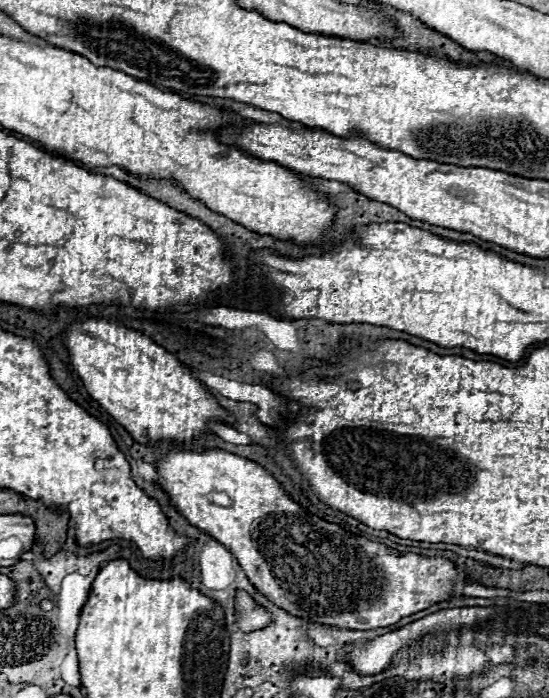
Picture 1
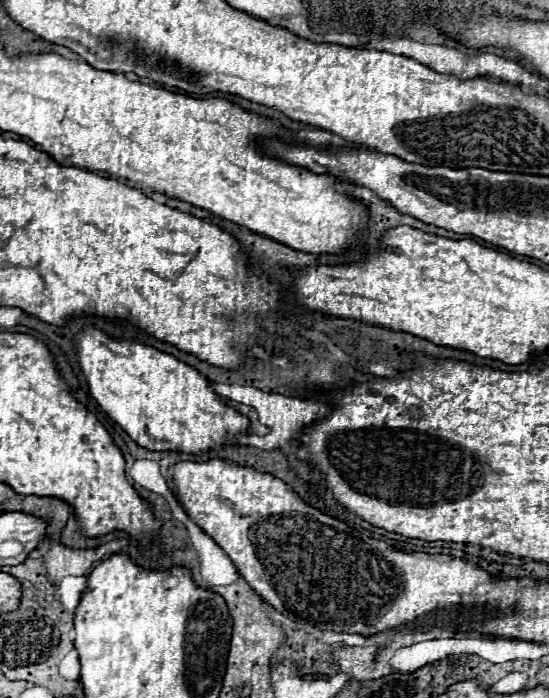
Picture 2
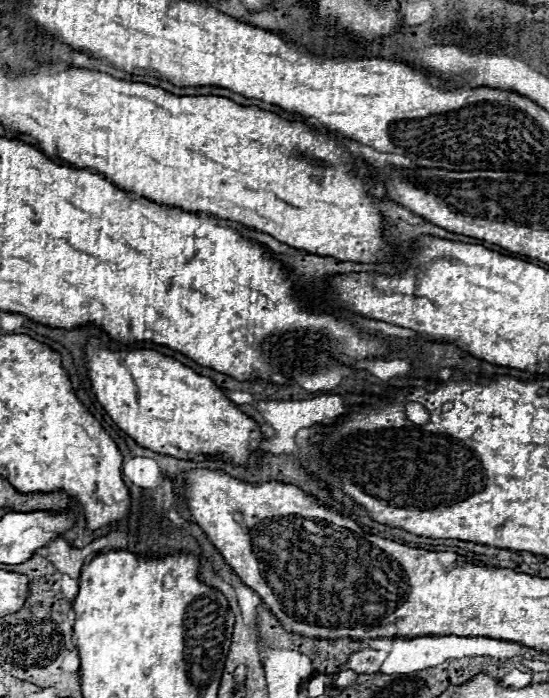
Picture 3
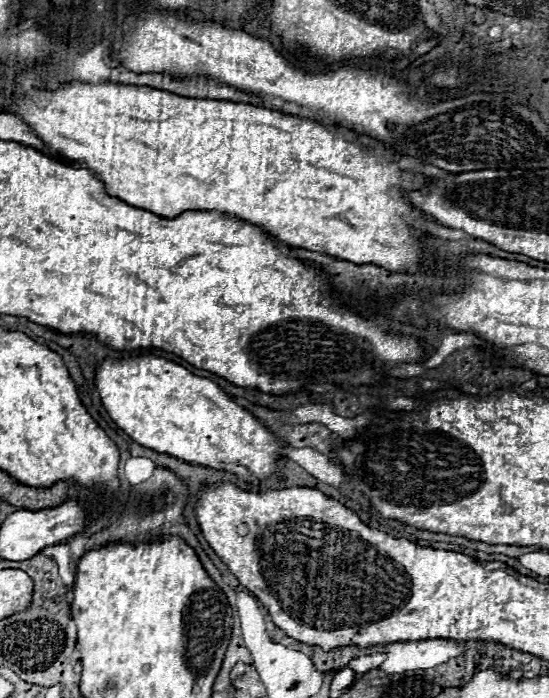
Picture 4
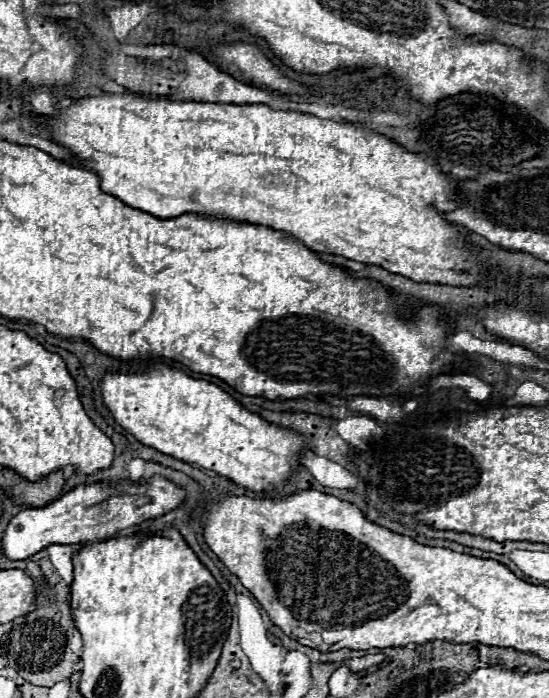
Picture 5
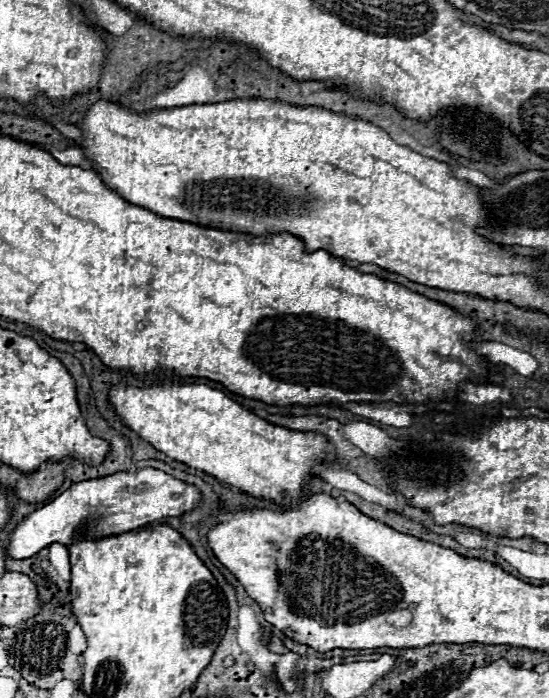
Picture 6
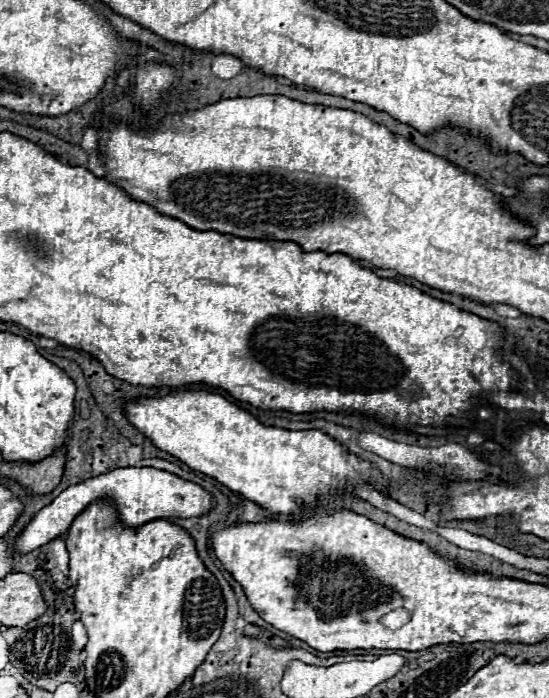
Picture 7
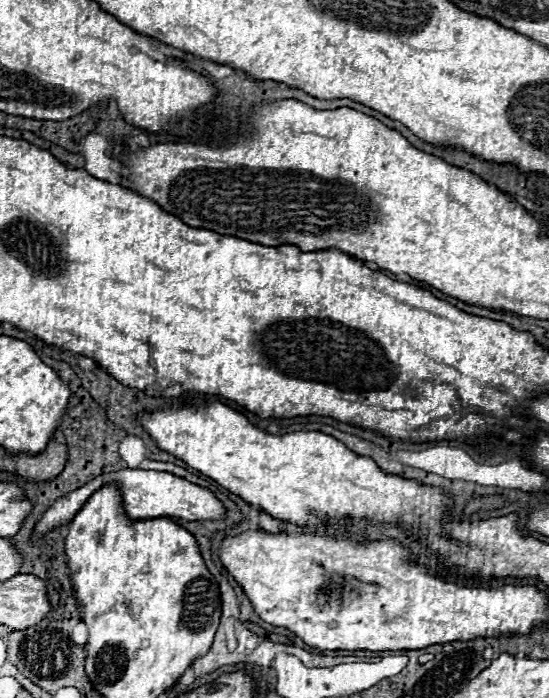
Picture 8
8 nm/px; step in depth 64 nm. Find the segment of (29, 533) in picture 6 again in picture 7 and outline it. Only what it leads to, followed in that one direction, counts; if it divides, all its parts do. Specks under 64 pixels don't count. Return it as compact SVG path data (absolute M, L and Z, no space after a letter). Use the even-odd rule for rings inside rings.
M116 468L112 472L94 476L82 484L66 488L50 506L44 506L34 516L34 520L24 528L24 532L16 538L16 550L32 552L38 546L46 544L48 540L66 534L74 518L96 498L112 498L124 526L142 526L146 522L152 522L158 518L172 518L172 516L174 518L206 516L216 506L216 500L210 492L170 472L156 470L156 468Z

